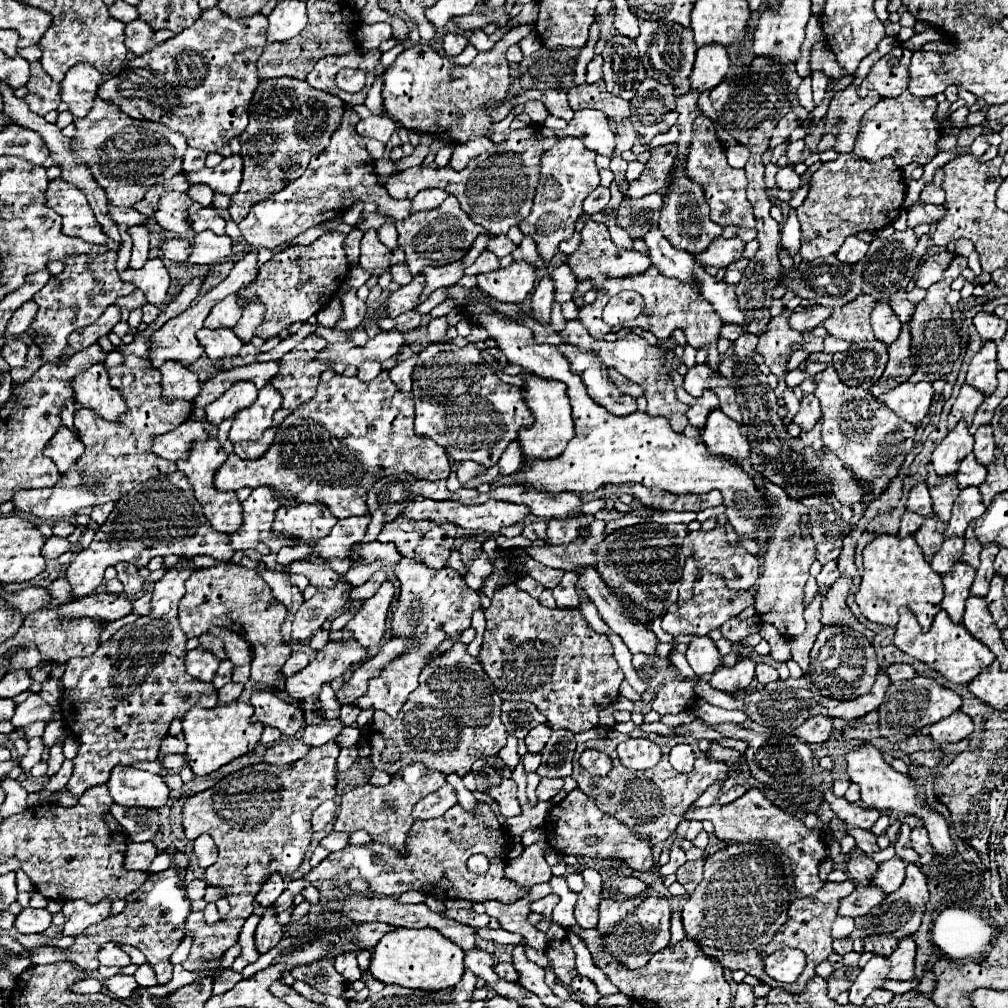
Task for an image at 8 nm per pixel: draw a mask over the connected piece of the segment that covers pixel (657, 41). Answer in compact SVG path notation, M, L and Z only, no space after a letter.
M644 20L640 24L640 36L636 38L636 46L640 50L640 62L646 68L646 74L660 84L672 84L674 88L690 88L690 72L696 56L696 42L692 38L690 28L680 28L678 32L656 32L656 24L650 20Z

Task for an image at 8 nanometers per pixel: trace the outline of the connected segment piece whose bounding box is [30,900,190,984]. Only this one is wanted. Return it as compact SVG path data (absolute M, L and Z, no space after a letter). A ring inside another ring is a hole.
M136 900L126 904L126 912L118 916L106 918L102 924L96 924L84 932L84 936L78 936L74 944L66 950L62 948L36 948L30 954L32 964L50 964L50 962L60 962L60 960L70 960L76 966L80 966L86 972L94 972L98 968L98 958L96 952L106 944L106 942L120 942L120 944L130 944L138 948L146 956L146 964L152 966L158 984L168 984L172 980L172 964L170 964L170 954L180 946L184 938L184 922L190 914L190 900L174 902L172 908L146 908L144 902Z

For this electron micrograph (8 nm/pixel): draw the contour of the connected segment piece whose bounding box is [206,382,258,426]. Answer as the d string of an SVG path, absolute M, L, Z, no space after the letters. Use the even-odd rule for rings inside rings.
M236 382L216 402L206 406L206 420L218 426L220 422L238 414L240 410L250 408L256 402L256 396L258 396L258 390L252 382Z

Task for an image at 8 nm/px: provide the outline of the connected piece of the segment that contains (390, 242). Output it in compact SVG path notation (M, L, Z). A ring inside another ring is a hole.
M386 220L386 224L378 230L378 236L380 236L380 240L382 240L382 244L390 250L390 252L394 252L394 248L398 246L398 234L396 234L396 228L394 228L394 220Z

